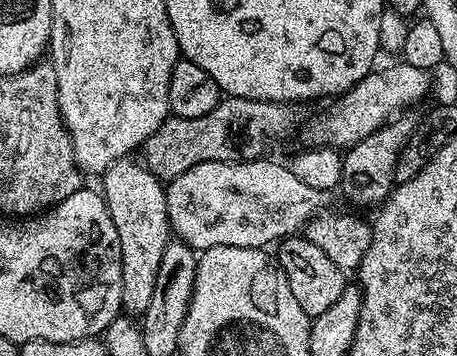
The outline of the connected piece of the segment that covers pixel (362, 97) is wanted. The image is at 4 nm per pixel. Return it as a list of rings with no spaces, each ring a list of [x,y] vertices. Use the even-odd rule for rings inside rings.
[[[396,60],[393,66],[384,66],[373,69],[358,84],[354,84],[346,93],[339,95],[338,100],[333,101],[329,110],[324,110],[321,114],[316,114],[307,119],[303,127],[302,134],[309,147],[313,146],[334,146],[337,148],[347,148],[358,144],[360,140],[366,140],[375,130],[380,130],[383,126],[392,121],[393,118],[403,115],[407,106],[412,106],[415,102],[420,102],[428,94],[428,89],[432,86],[433,75],[422,68],[414,68],[414,64],[406,64],[403,60]]]

